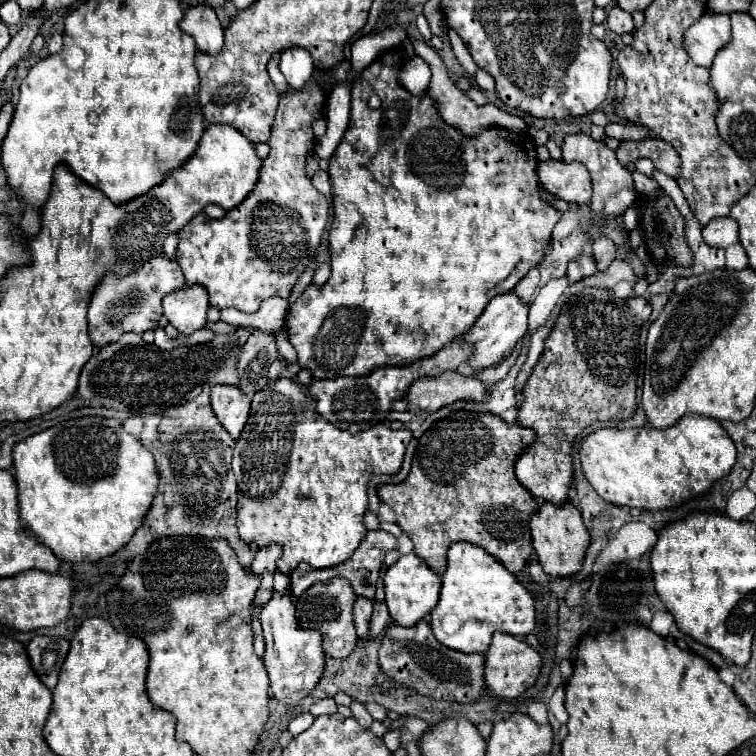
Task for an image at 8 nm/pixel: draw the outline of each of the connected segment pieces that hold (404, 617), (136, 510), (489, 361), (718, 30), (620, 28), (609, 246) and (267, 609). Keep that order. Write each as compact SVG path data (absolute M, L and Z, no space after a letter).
M410 552L400 556L396 564L388 566L384 574L384 592L386 592L386 606L390 610L392 620L402 626L414 626L414 622L426 618L430 614L430 608L434 608L434 604L438 602L440 576L434 574L426 566L426 562L422 562L414 552Z
M114 418L90 428L52 426L14 444L18 514L24 530L66 562L98 562L124 548L158 488L154 458Z
M514 290L512 292L506 292L506 294L500 294L500 296L494 296L488 302L486 310L482 312L482 316L476 320L476 324L470 328L470 332L464 334L464 340L466 342L472 342L474 348L476 348L474 354L468 360L470 366L472 366L472 370L494 366L504 356L508 356L512 352L512 348L516 346L516 342L528 330L528 308L530 306L526 302L522 302Z
M704 14L684 34L684 48L698 66L712 66L712 60L720 48L730 42L730 18L728 14Z
M610 6L608 10L608 16L606 16L606 26L616 32L616 34L624 34L624 32L632 32L634 30L634 22L632 22L632 16L630 12L622 10L620 6Z
M600 236L592 242L592 256L596 260L598 270L606 270L606 266L616 258L616 246L610 238Z
M274 592L272 598L260 608L258 614L264 630L264 666L270 676L270 690L274 698L278 698L284 704L298 704L304 696L310 694L310 690L316 686L322 668L324 668L324 652L322 652L322 636L320 632L300 630L294 616L294 604L290 600L290 594Z

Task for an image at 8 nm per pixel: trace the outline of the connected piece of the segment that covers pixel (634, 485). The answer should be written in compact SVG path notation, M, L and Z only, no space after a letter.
M686 414L668 428L654 428L648 424L642 428L598 428L582 440L578 456L586 480L606 502L624 508L664 510L706 492L718 478L726 476L736 460L736 448L720 422L708 416Z

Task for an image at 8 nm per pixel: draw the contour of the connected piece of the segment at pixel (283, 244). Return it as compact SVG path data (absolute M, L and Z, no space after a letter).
M342 60L328 72L322 72L322 78L320 74L316 78L310 78L302 90L288 88L280 96L280 106L274 118L272 136L268 140L270 154L262 162L260 178L256 186L252 188L252 192L242 200L240 206L228 210L224 218L216 220L200 212L178 232L176 260L184 272L186 284L202 284L208 290L210 306L218 310L236 308L242 312L256 312L266 298L272 298L272 296L288 298L300 274L318 256L318 246L320 246L320 238L328 222L330 204L326 196L318 192L312 180L306 176L306 156L314 146L312 122L316 118L322 118L326 110L326 92L324 92L326 84L344 84L348 74L350 74L350 60Z

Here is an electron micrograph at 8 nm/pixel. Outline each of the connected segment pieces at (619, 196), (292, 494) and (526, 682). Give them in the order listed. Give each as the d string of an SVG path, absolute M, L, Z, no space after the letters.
M568 134L562 144L562 158L566 162L572 162L572 160L582 162L588 168L588 172L592 176L592 188L594 188L590 208L592 208L592 218L598 224L602 224L606 218L616 218L618 214L624 212L626 206L634 204L636 190L634 190L634 182L632 182L632 172L616 160L614 150L610 150L602 140L594 140L588 134Z
M278 378L252 398L248 422L236 440L232 470L238 480L238 532L242 540L256 546L272 542L282 546L278 570L288 574L300 562L326 568L346 562L362 542L366 528L362 516L368 508L368 480L374 474L396 474L402 466L404 450L412 438L410 430L392 430L384 422L368 430L350 434L336 428L316 412L316 402L290 378Z
M494 632L490 648L486 650L484 658L486 658L484 662L486 688L498 698L512 700L524 694L524 690L536 682L538 672L540 672L540 654L532 646L528 646L524 640L504 634L504 632Z

